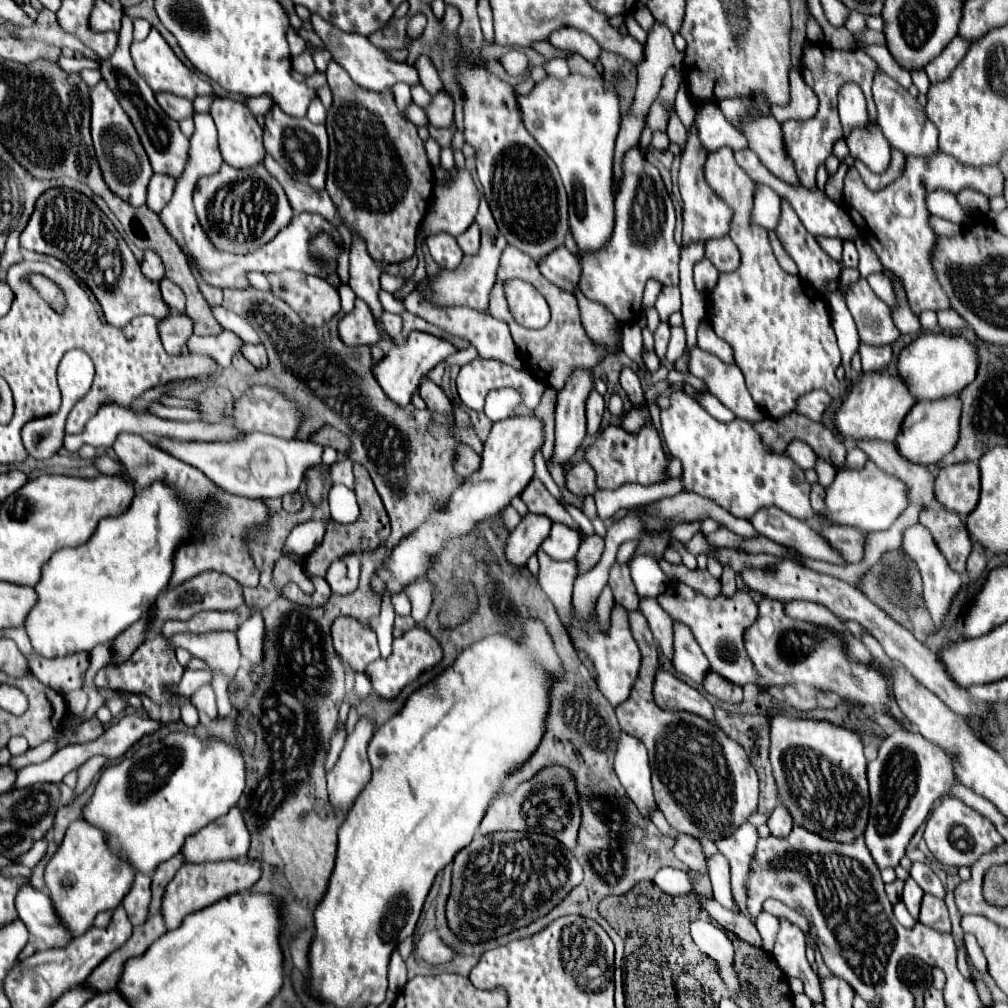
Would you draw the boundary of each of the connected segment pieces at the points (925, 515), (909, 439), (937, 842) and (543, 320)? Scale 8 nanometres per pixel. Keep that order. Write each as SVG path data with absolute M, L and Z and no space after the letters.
M929 507L919 513L919 523L929 529L949 567L957 573L965 573L965 563L973 549L973 543L969 541L969 533L961 517L941 507Z
M949 395L935 401L919 401L905 419L905 425L897 435L897 445L901 445L901 453L905 453L909 461L917 461L925 467L937 463L955 449L959 441L959 419L961 419L959 395Z
M945 797L929 815L923 839L933 853L933 857L941 865L949 867L971 867L981 855L991 853L995 847L999 847L1001 835L985 821L985 817L977 817L967 805L961 805L961 801L955 801L953 797Z
M517 279L507 281L505 297L509 301L509 311L519 325L539 329L549 323L547 301L541 297L541 293L537 293L537 289L533 289L533 285Z

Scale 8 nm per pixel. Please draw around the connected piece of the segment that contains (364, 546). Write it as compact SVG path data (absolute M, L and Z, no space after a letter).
M355 463L355 491L357 491L357 501L359 501L359 509L361 509L361 515L357 517L355 523L349 523L349 525L341 525L333 519L327 521L327 533L325 533L325 539L319 547L315 547L307 557L305 557L305 569L309 575L319 575L319 577L325 577L329 565L339 559L339 557L345 557L349 553L365 553L365 551L375 551L379 545L385 545L389 533L391 533L391 525L389 525L389 515L383 507L383 501L367 473L367 469L361 469L361 465Z

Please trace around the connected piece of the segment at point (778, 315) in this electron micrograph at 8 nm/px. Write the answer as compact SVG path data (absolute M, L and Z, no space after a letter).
M729 147L709 153L705 177L711 189L733 209L729 237L741 251L739 269L719 275L717 287L709 295L707 315L713 331L731 345L735 365L745 375L753 401L767 417L777 419L791 413L797 399L815 389L825 389L833 399L839 399L841 385L835 379L835 371L841 365L841 351L837 347L829 311L825 301L815 303L811 287L777 265L767 239L767 229L749 223L757 183L737 167Z

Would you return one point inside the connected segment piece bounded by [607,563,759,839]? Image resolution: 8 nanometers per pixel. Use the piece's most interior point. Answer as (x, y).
(702, 780)

